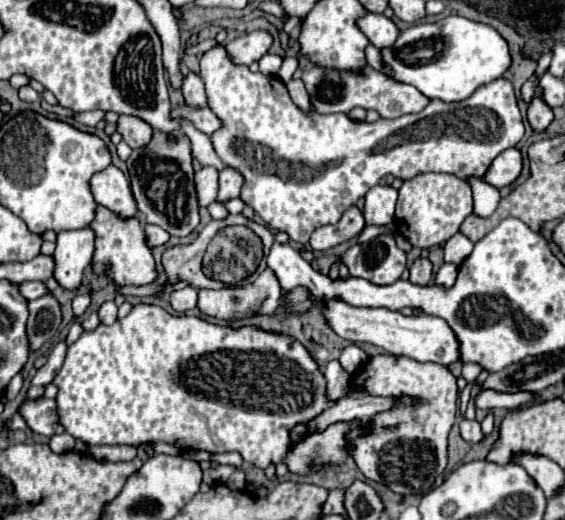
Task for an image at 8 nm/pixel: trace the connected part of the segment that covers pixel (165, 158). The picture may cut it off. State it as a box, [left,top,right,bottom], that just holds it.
[126,130,200,236]

